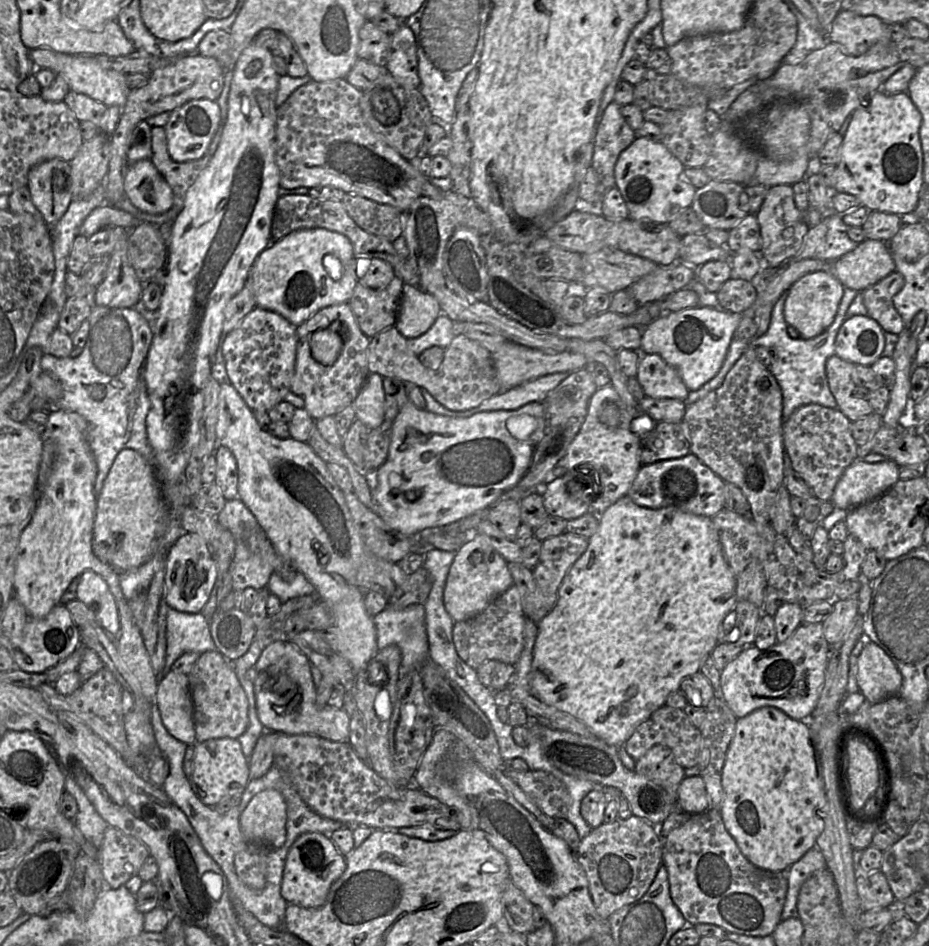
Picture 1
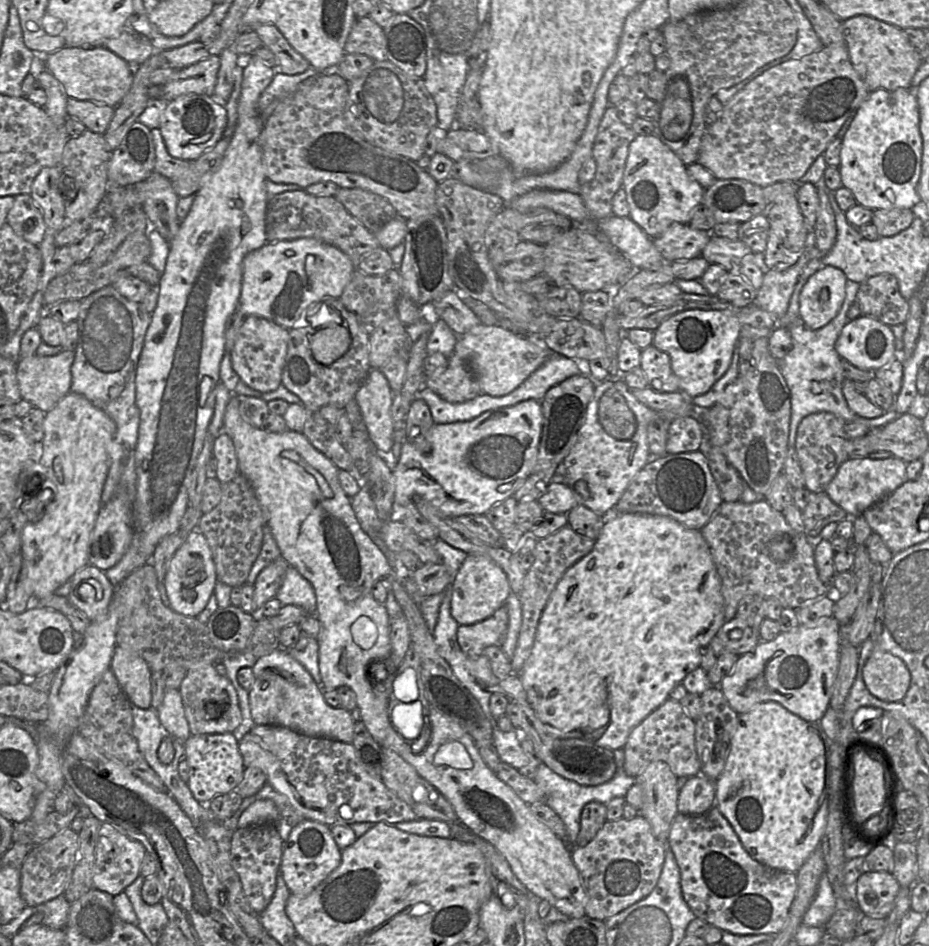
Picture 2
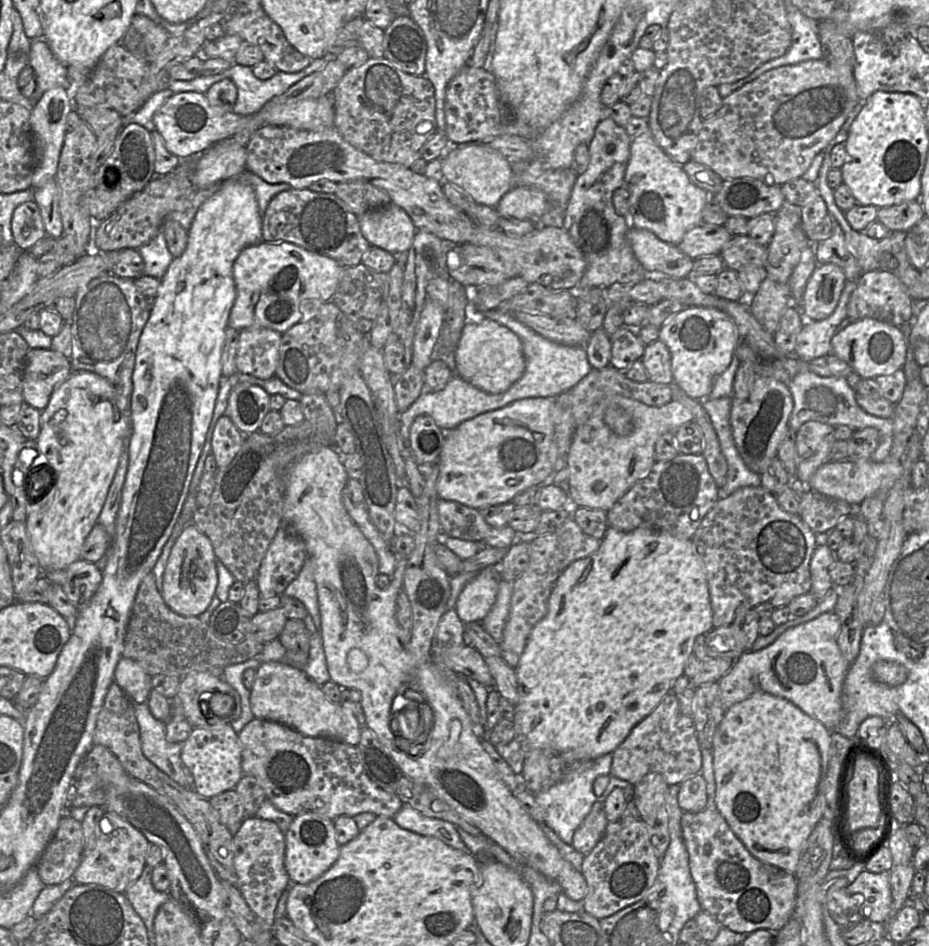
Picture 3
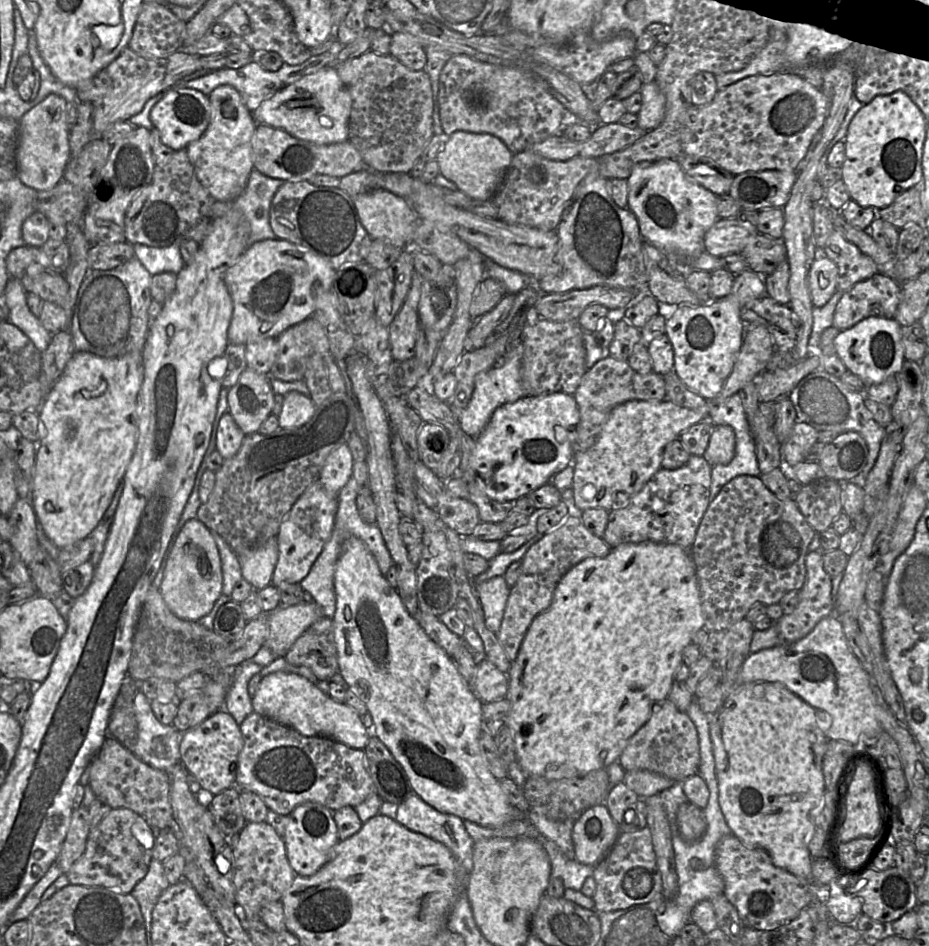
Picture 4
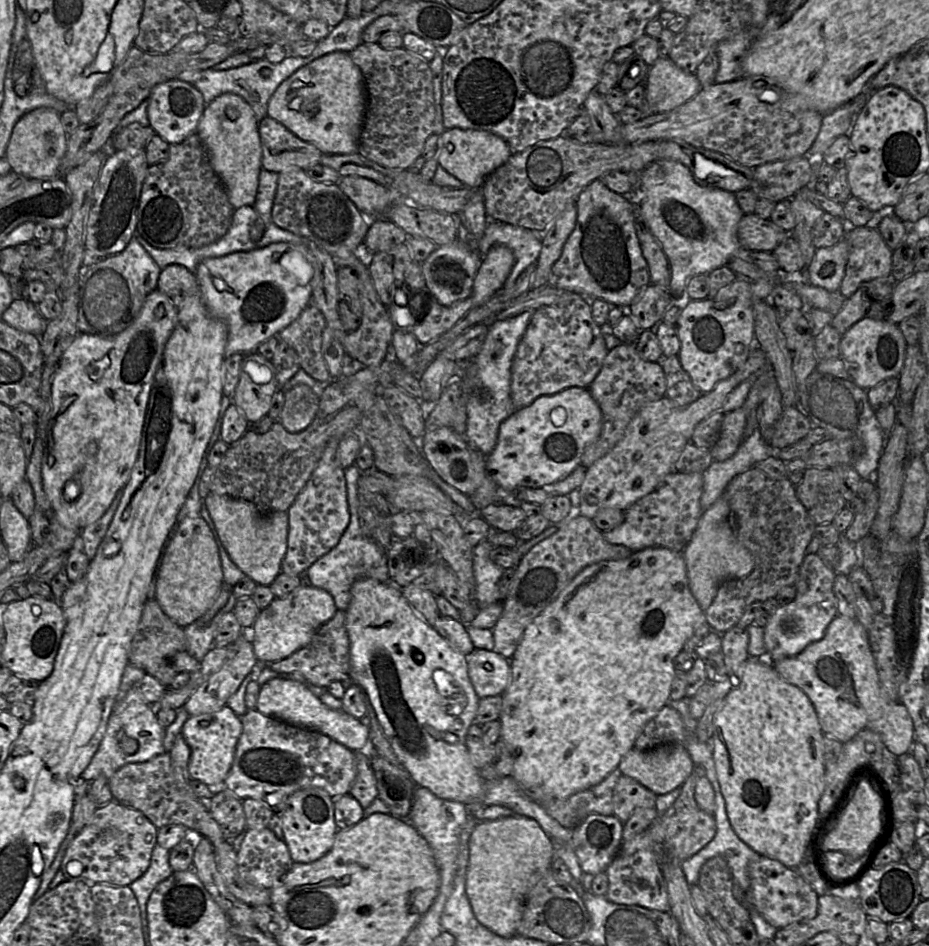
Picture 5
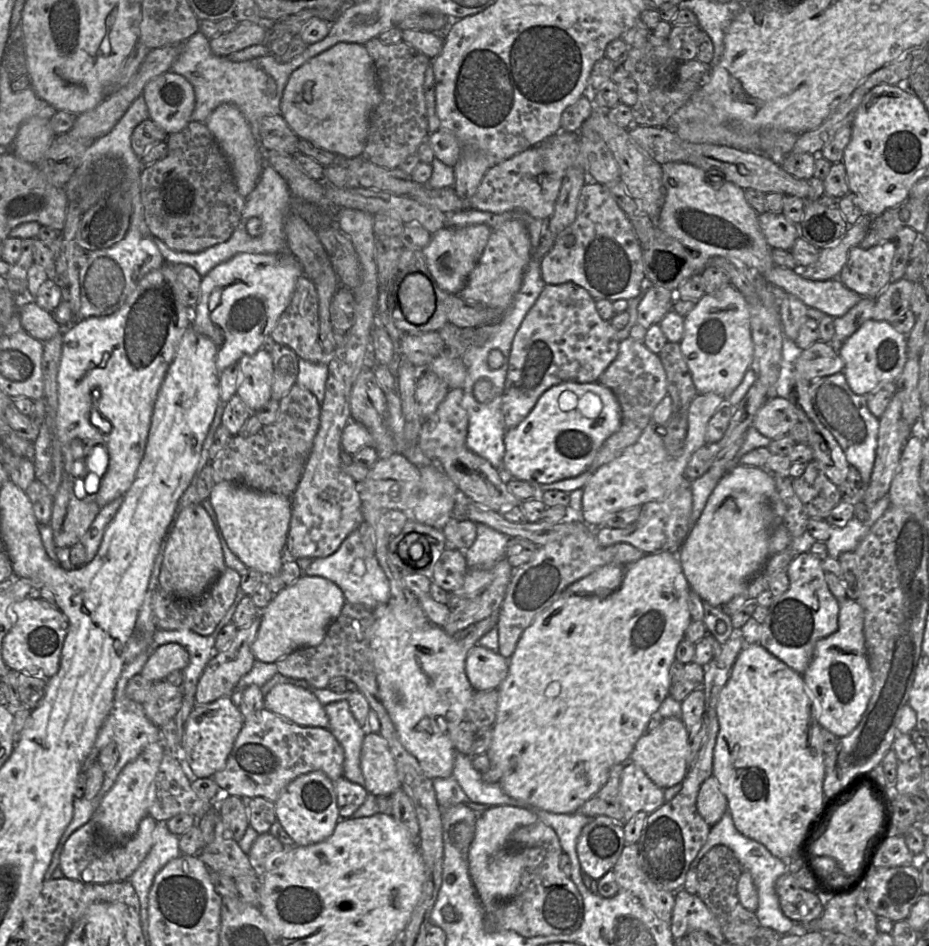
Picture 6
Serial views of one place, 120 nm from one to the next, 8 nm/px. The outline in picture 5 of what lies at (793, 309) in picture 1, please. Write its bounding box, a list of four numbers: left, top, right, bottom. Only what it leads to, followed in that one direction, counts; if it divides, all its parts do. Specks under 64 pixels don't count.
[804,239,849,292]

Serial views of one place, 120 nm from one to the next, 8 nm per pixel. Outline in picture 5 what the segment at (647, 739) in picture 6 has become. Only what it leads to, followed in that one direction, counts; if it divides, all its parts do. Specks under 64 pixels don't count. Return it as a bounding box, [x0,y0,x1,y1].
[618,744,694,795]

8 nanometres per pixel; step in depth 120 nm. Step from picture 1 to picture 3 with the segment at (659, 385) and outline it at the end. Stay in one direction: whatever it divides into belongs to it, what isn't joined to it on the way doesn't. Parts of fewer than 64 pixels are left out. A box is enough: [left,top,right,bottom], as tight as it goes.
[641,339,674,384]

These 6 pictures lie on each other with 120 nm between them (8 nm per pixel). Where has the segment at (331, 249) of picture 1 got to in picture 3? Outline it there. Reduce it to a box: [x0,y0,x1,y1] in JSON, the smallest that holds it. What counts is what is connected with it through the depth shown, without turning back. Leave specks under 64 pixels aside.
[228,242,344,334]

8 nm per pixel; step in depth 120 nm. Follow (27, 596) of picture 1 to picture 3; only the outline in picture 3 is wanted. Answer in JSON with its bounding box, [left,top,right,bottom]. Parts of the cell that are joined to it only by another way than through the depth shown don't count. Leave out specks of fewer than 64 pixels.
[25,371,151,703]

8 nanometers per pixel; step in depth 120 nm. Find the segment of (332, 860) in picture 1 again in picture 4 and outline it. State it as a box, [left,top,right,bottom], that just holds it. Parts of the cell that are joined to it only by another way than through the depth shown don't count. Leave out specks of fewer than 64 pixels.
[283,802,339,877]

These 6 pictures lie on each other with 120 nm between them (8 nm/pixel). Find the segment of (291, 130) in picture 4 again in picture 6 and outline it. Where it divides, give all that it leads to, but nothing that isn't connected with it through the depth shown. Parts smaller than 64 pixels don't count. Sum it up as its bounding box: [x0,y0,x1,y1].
[280,42,380,158]

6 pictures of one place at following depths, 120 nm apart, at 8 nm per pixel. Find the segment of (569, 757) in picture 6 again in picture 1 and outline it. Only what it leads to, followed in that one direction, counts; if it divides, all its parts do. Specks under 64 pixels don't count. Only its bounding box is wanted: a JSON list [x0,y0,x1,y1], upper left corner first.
[529,494,737,747]

